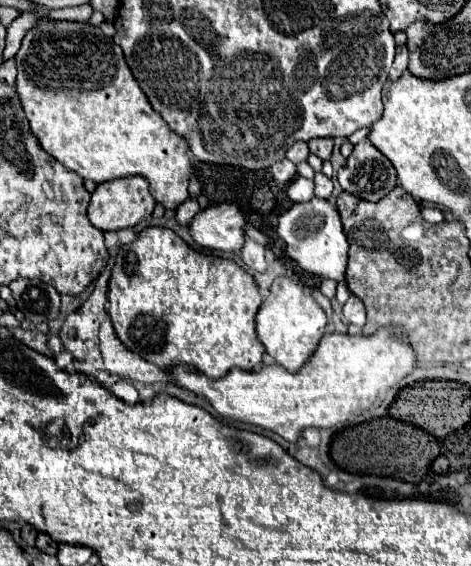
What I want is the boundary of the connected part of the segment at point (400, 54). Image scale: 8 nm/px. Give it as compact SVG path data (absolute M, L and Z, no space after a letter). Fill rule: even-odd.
M398 46L396 48L396 60L394 60L394 66L390 70L390 80L398 80L408 68L408 50L406 46Z

